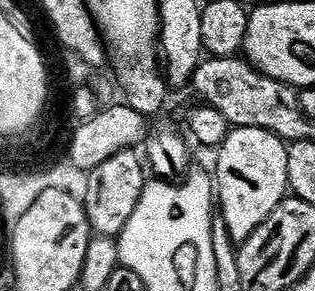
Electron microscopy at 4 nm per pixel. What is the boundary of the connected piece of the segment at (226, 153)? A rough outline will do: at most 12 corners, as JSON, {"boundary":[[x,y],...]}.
{"boundary":[[234,128],[216,204],[247,240],[288,196],[287,141]]}

